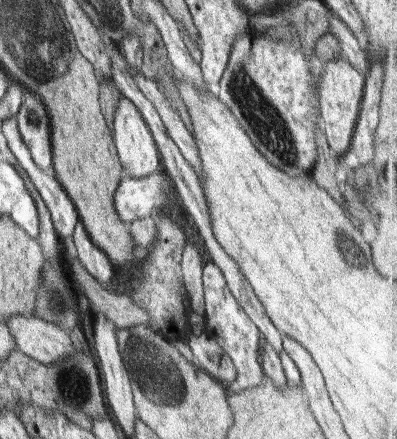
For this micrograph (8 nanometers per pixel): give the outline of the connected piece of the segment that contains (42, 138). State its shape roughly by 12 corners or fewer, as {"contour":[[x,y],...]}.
{"contour":[[24,89],[18,131],[34,163],[54,171],[50,117]]}

